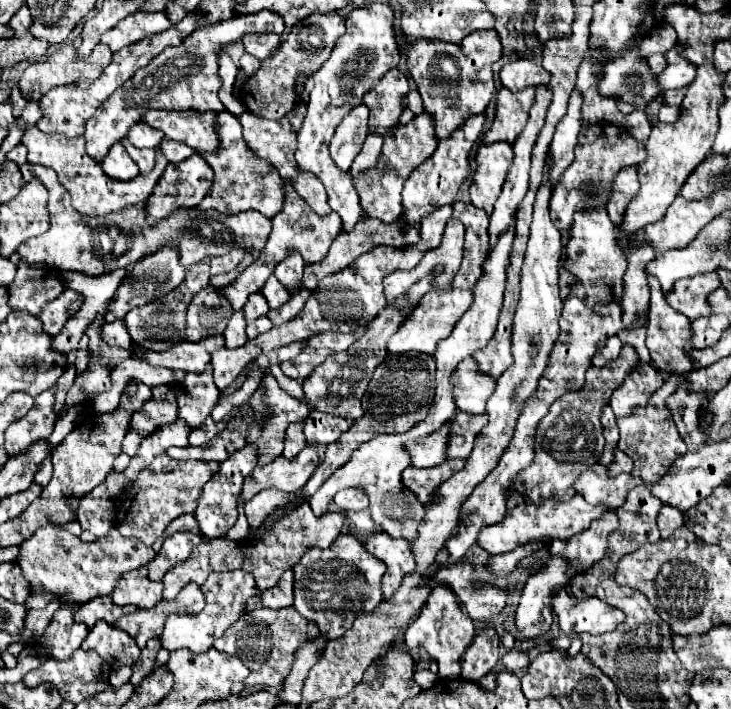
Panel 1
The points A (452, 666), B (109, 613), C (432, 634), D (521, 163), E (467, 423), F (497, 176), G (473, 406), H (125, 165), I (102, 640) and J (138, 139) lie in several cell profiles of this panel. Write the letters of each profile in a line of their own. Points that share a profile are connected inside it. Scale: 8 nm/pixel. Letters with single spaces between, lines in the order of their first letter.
A C
B
D
E
F
G
H
I
J

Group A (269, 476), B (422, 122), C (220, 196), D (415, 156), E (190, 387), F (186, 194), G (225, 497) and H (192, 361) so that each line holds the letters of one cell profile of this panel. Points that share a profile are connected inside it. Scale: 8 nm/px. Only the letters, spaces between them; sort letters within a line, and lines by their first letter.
A
B D
C
E
F
G
H

